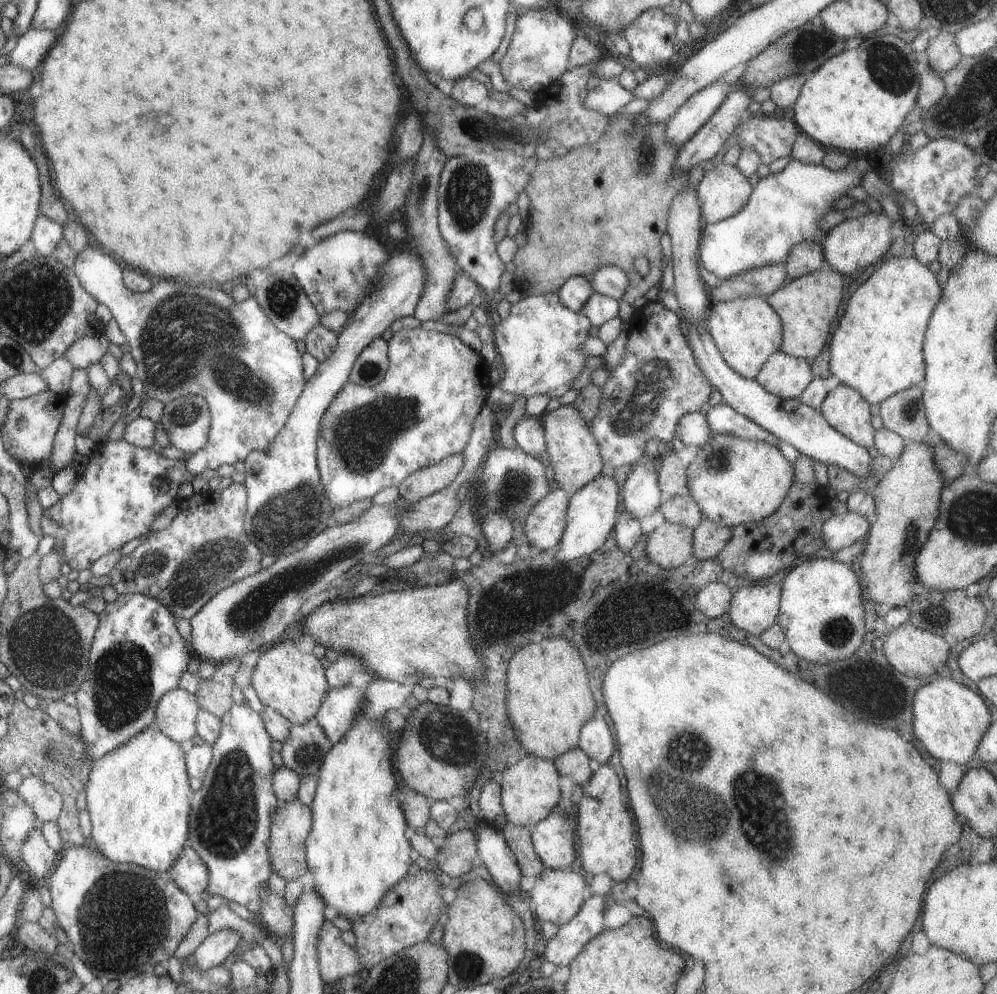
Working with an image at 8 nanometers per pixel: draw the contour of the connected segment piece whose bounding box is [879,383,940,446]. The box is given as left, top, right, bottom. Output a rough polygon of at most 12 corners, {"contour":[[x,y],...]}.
{"contour":[[918,384],[880,403],[883,427],[934,446]]}

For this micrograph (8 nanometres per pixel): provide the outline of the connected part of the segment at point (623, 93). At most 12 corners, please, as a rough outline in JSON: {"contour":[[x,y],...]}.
{"contour":[[617,78],[588,91],[587,109],[612,117],[631,100]]}

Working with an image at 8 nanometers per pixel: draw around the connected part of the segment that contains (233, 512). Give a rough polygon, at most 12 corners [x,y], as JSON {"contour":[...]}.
{"contour":[[247,492],[180,512],[107,574],[116,592],[191,619],[261,569]]}

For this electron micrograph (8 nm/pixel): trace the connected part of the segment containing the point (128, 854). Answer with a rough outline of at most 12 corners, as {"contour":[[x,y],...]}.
{"contour":[[145,728],[91,762],[88,844],[166,874],[186,844],[181,744]]}

